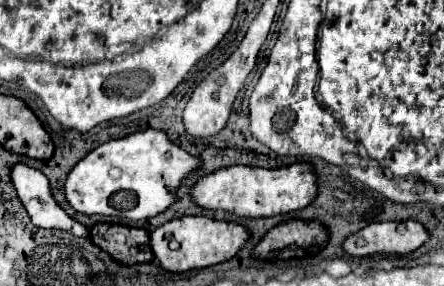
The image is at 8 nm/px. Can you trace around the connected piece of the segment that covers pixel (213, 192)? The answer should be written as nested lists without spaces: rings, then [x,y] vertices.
[[[297,162],[291,166],[267,170],[249,166],[229,166],[203,176],[191,190],[191,196],[201,208],[231,212],[241,218],[263,218],[301,210],[317,198],[317,178],[315,168],[307,162]]]

